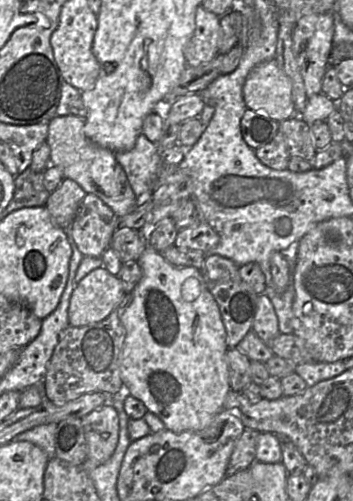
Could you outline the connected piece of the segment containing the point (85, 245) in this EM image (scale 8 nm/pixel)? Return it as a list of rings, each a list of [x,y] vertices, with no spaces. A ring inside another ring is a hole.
[[[86,194],[72,224],[74,242],[83,256],[102,258],[119,220],[100,198]]]

